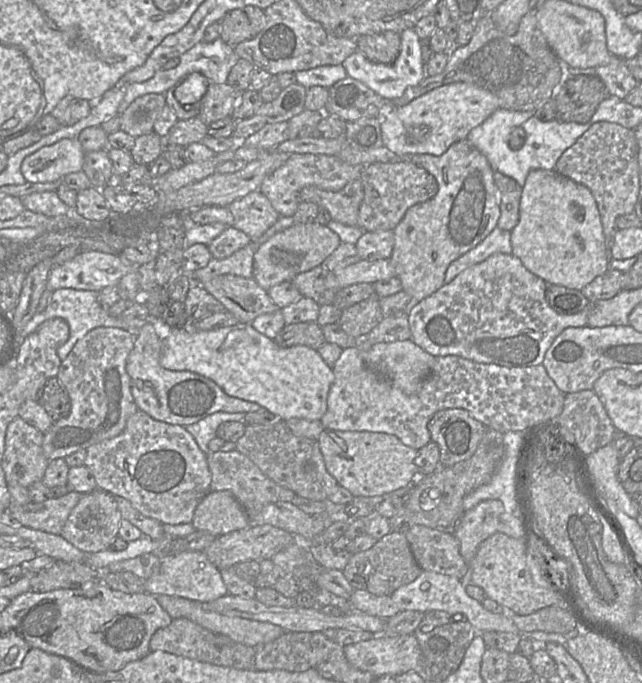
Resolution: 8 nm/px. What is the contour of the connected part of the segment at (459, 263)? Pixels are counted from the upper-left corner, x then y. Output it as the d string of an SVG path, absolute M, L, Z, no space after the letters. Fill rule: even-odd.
M495 227L477 246L454 260L445 272L444 283L450 283L466 268L478 264L494 253L512 253L511 232Z

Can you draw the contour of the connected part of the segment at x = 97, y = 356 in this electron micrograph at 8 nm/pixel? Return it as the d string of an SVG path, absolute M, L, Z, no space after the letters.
M97 327L89 331L73 347L67 358L61 361L56 378L66 388L71 410L68 416L53 423L50 429L43 433L43 450L49 460L65 458L72 453L87 449L104 440L121 434L128 418L138 407L131 393L131 378L126 371L127 358L134 347L135 336L132 331L113 327Z

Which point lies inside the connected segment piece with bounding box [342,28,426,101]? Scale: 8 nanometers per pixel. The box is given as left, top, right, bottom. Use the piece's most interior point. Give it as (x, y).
(389, 81)

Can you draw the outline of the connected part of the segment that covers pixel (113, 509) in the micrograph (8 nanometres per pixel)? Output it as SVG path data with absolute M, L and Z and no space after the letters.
M97 488L81 497L72 509L60 535L79 550L92 554L109 548L118 536L121 520L121 512L115 497Z

